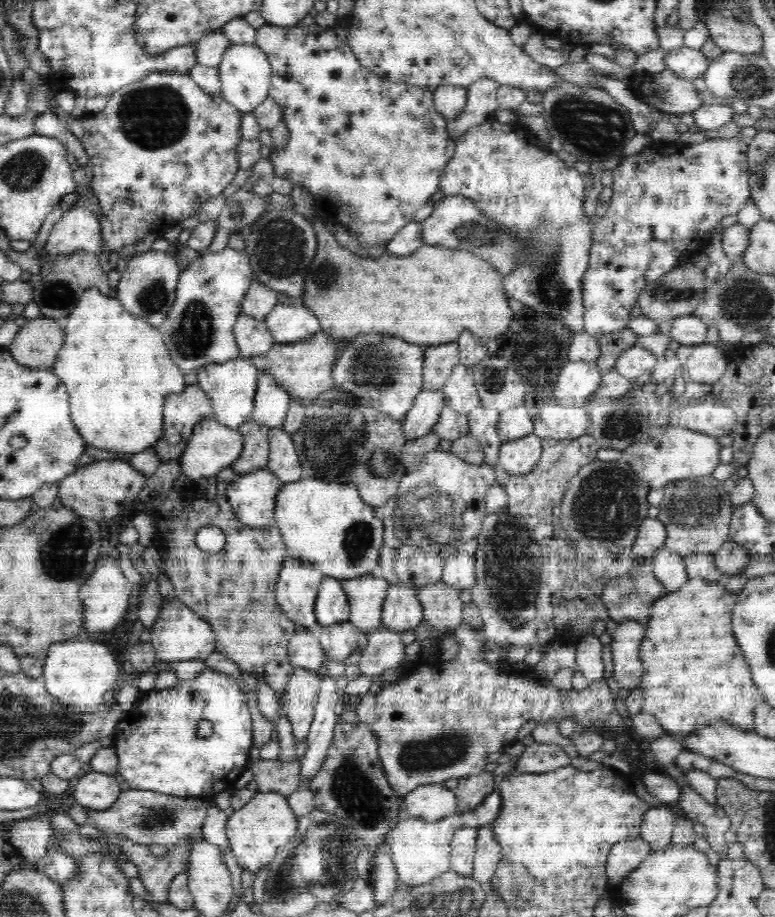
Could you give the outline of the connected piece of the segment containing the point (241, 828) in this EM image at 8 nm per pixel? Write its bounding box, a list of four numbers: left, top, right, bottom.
[228,792,298,872]

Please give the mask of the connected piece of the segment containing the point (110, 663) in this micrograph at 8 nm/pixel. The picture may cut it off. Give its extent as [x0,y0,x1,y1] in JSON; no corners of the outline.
[43,640,123,713]

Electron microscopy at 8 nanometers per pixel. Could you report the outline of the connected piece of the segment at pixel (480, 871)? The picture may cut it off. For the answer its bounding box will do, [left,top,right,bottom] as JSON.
[470,824,502,886]

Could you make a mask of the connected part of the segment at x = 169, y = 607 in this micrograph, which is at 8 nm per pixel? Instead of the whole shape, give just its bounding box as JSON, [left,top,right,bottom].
[150,597,215,662]

